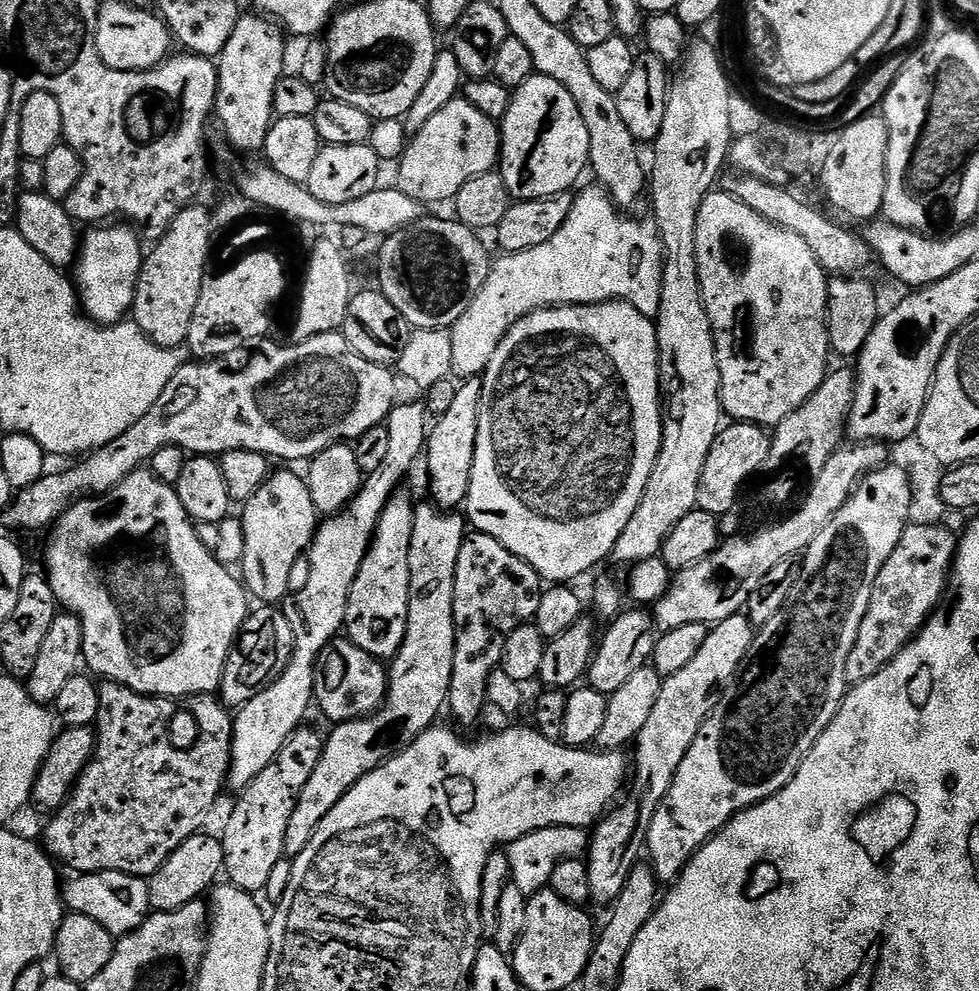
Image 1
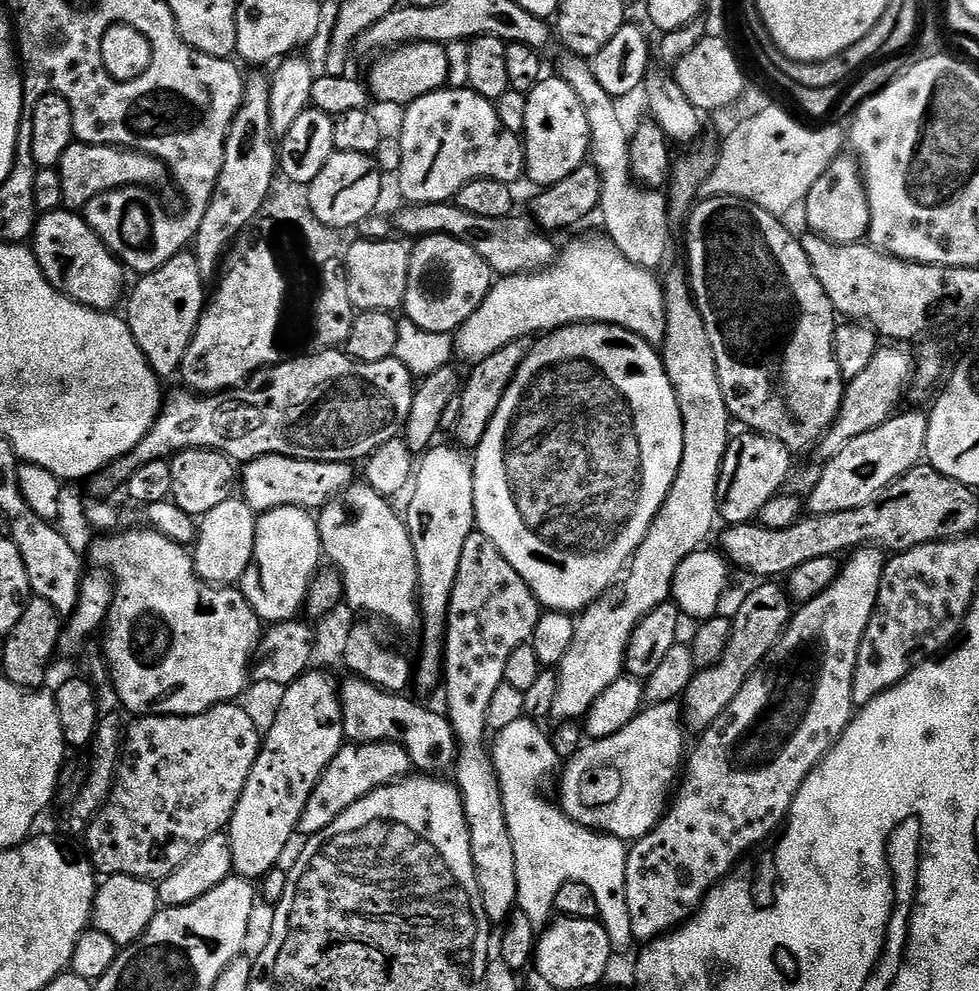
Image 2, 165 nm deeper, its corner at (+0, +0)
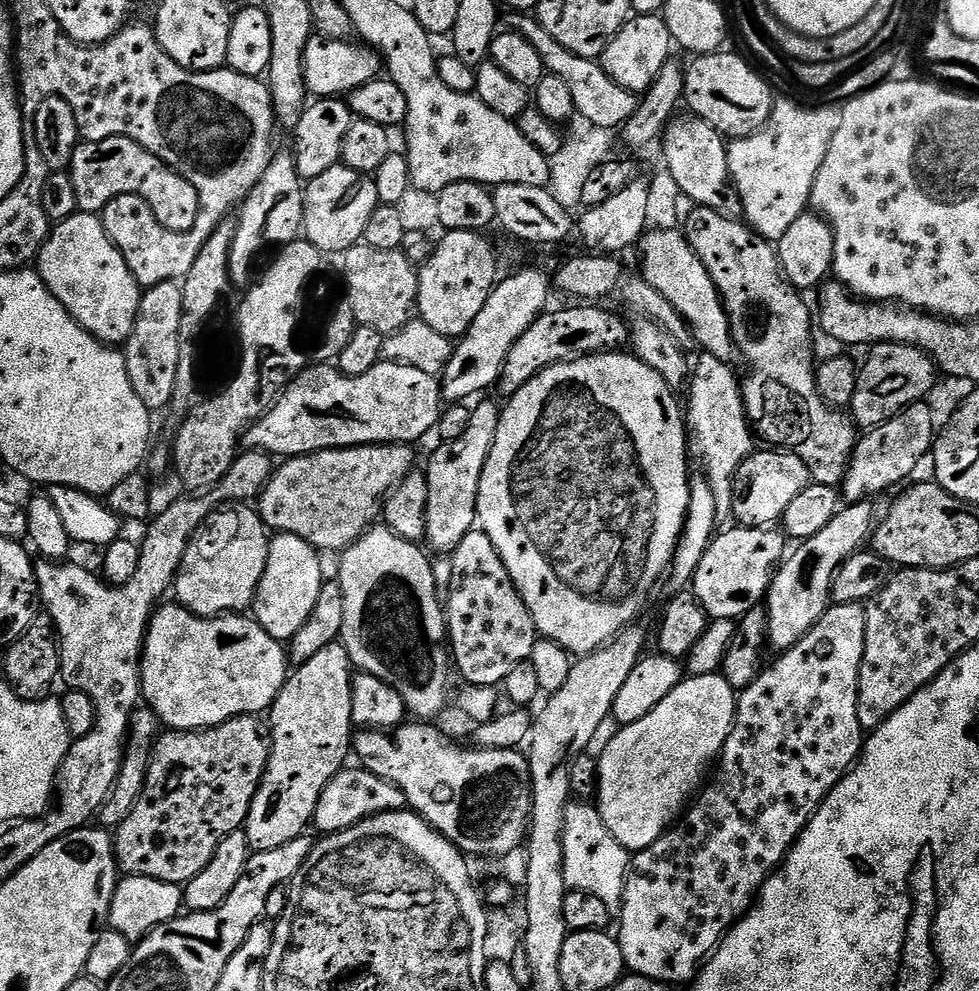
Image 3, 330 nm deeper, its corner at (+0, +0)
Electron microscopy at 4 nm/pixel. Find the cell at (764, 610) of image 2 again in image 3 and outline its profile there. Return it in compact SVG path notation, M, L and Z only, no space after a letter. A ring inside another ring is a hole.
M868 502L848 504L841 507L836 517L823 530L809 540L801 540L795 545L796 549L789 551L783 557L782 563L772 575L772 585L768 587L766 607L768 609L768 642L767 647L773 648L773 653L789 652L807 632L822 618L822 614L830 607L832 595L832 580L836 577L836 571L846 562L848 556L861 551L869 541L874 531L874 516L872 520L872 507Z

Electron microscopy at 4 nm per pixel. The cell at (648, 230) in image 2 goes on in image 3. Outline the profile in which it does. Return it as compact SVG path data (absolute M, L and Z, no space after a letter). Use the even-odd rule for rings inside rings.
M653 227L645 231L639 245L640 264L642 274L678 314L688 323L690 336L697 340L703 351L709 352L727 362L737 359L736 343L732 341L732 331L728 325L728 315L724 309L724 303L720 300L718 290L706 270L706 266L694 254L687 236L683 231L672 229L660 229Z

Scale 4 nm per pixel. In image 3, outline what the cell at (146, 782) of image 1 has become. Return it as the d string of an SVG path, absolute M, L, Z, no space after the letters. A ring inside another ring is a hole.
M259 715L235 716L224 724L194 732L165 731L152 747L150 770L140 800L114 832L119 871L124 876L145 876L181 886L188 884L214 858L214 850L218 850L222 838L244 827L271 749L270 729Z

